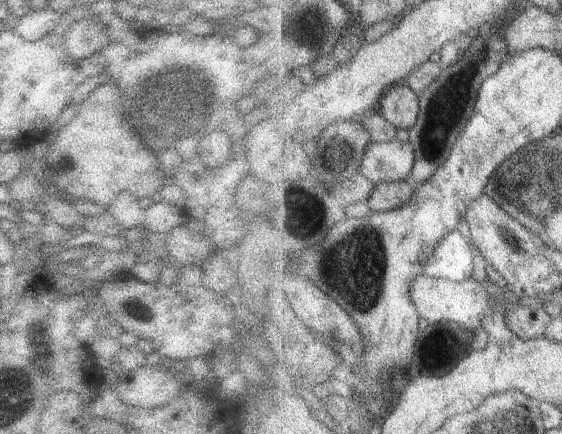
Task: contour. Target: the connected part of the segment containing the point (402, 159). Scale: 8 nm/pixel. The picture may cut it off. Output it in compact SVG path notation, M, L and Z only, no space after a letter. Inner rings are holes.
M400 139L372 142L364 157L361 173L374 185L406 180L418 164L418 152L412 142Z

